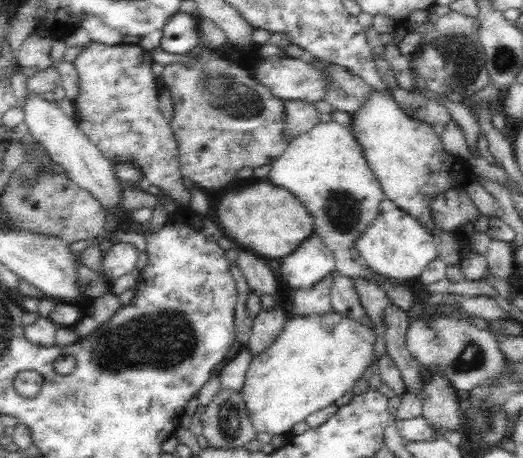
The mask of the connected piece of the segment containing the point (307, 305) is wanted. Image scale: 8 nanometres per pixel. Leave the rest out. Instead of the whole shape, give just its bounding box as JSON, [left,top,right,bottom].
[292,272,337,315]

